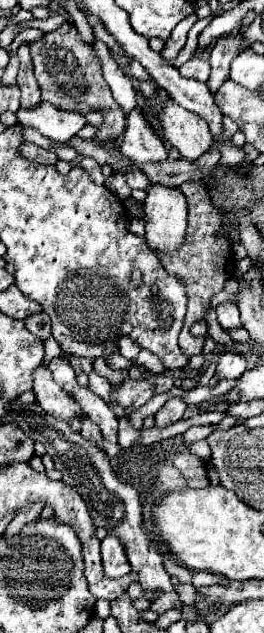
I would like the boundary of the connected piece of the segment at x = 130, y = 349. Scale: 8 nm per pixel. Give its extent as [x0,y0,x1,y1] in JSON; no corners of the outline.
[118,336,142,361]

